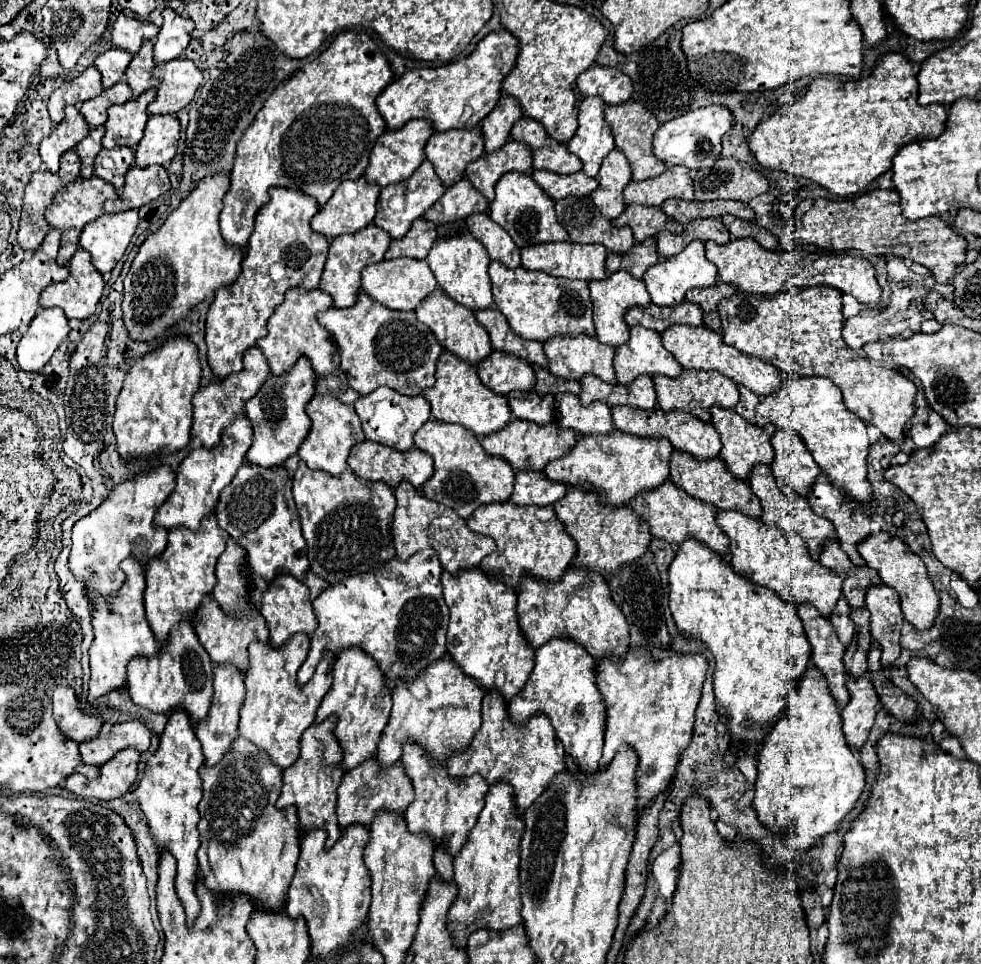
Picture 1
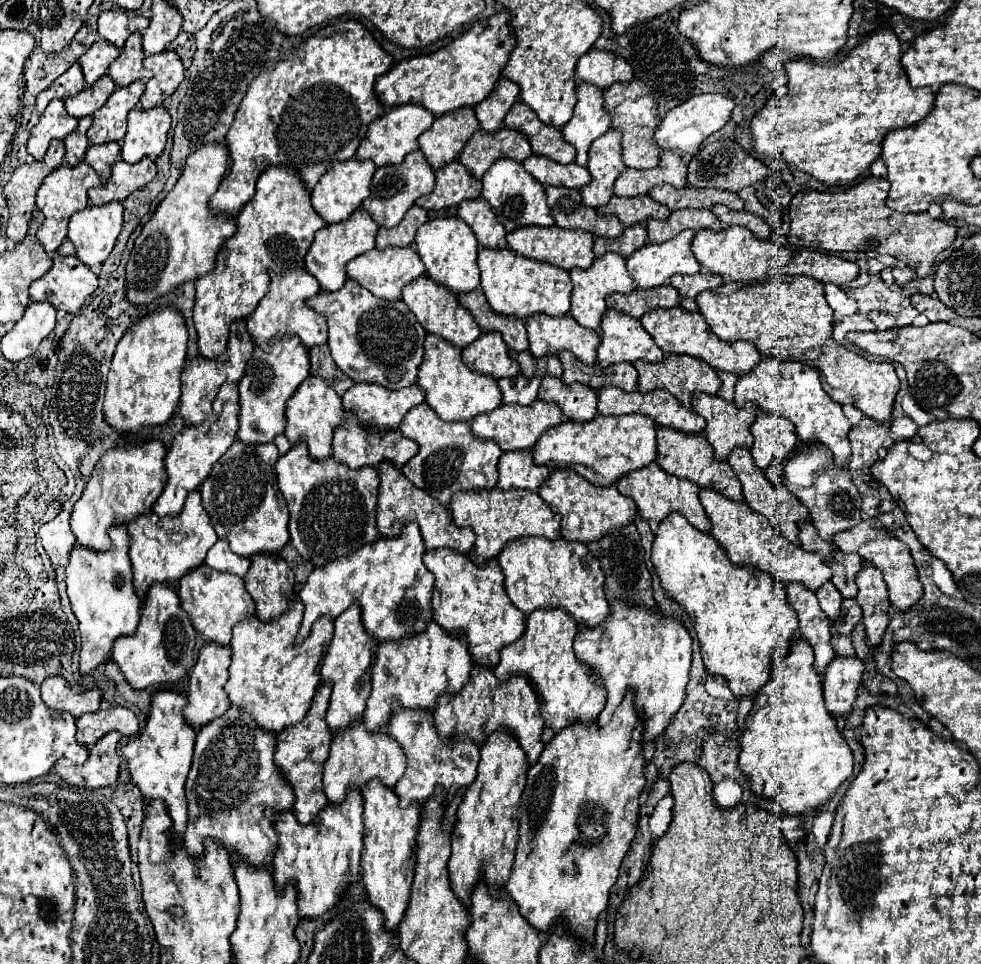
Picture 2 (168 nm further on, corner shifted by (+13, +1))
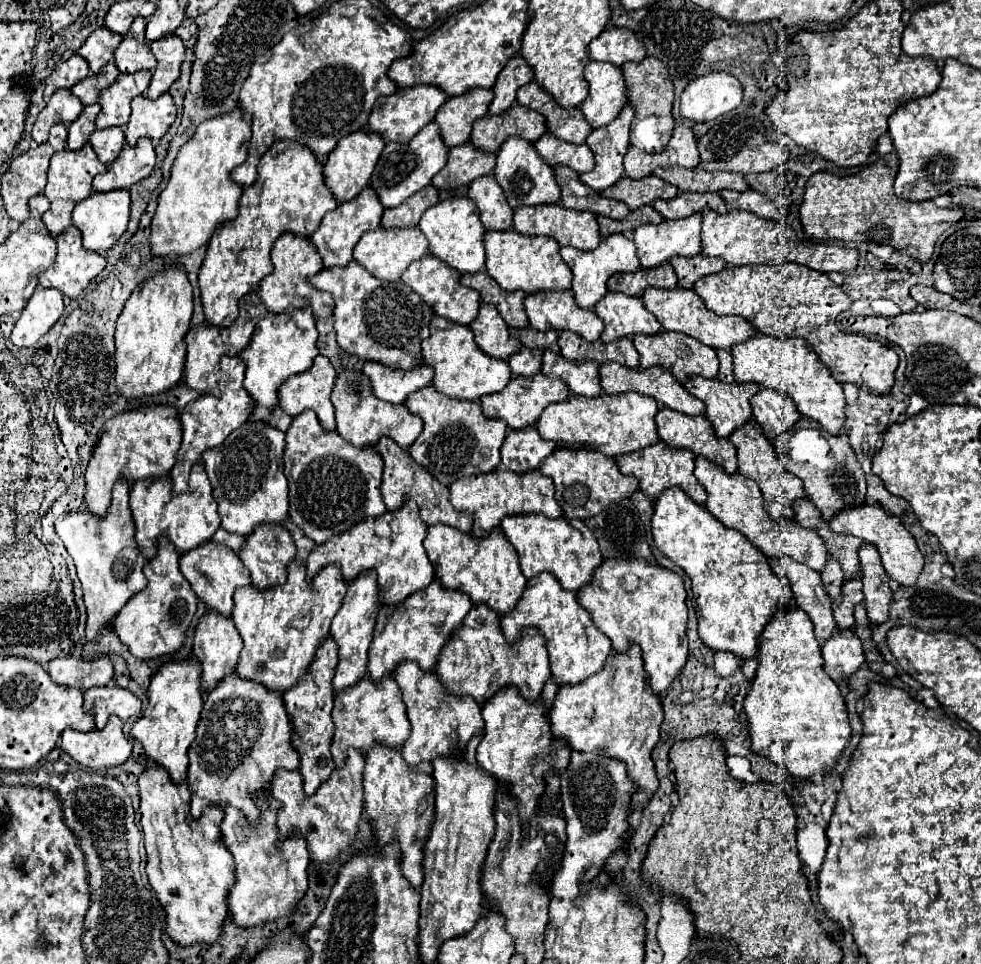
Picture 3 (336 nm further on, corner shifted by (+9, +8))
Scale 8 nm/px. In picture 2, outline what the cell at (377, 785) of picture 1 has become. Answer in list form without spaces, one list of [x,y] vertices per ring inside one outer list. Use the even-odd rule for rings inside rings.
[[[358,720],[350,732],[338,732],[338,736],[332,736],[332,748],[330,756],[324,764],[324,792],[328,802],[338,804],[346,798],[348,786],[362,788],[368,780],[380,778],[386,786],[396,786],[400,776],[406,770],[406,756],[402,752],[402,746],[382,728],[382,732],[366,732],[366,724]]]

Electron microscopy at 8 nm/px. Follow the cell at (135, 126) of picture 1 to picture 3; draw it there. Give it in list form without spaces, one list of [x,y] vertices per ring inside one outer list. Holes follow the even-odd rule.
[[[138,71],[134,75],[120,75],[110,87],[106,87],[98,99],[102,111],[96,117],[96,129],[126,127],[130,119],[130,101],[144,95],[150,79],[150,71]]]

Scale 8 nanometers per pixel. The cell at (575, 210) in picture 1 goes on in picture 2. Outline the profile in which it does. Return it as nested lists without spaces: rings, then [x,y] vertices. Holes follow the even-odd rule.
[[[548,186],[546,196],[548,206],[552,210],[552,218],[560,228],[580,228],[606,238],[616,238],[624,232],[624,226],[616,216],[596,214],[594,208],[582,202],[578,190],[564,186]]]

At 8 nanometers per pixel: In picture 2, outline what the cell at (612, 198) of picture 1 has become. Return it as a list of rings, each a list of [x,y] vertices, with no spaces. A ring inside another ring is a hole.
[[[608,130],[604,136],[594,140],[588,150],[588,170],[592,180],[580,188],[580,196],[586,206],[598,208],[608,204],[616,178],[624,172],[622,162],[622,132]]]

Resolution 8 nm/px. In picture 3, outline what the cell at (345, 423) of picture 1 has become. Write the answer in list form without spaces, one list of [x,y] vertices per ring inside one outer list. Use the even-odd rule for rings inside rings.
[[[318,355],[312,369],[294,375],[282,385],[282,391],[278,391],[282,411],[286,411],[290,417],[296,417],[306,409],[312,409],[318,415],[320,425],[326,431],[334,431],[334,405],[330,401],[334,381],[336,371],[332,363],[326,357]]]

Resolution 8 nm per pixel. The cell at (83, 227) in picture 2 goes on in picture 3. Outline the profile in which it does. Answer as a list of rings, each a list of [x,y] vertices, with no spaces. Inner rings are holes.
[[[116,189],[114,193],[92,193],[86,201],[80,201],[72,213],[74,225],[82,233],[82,243],[88,251],[106,253],[122,237],[130,215],[130,193],[128,189]]]

